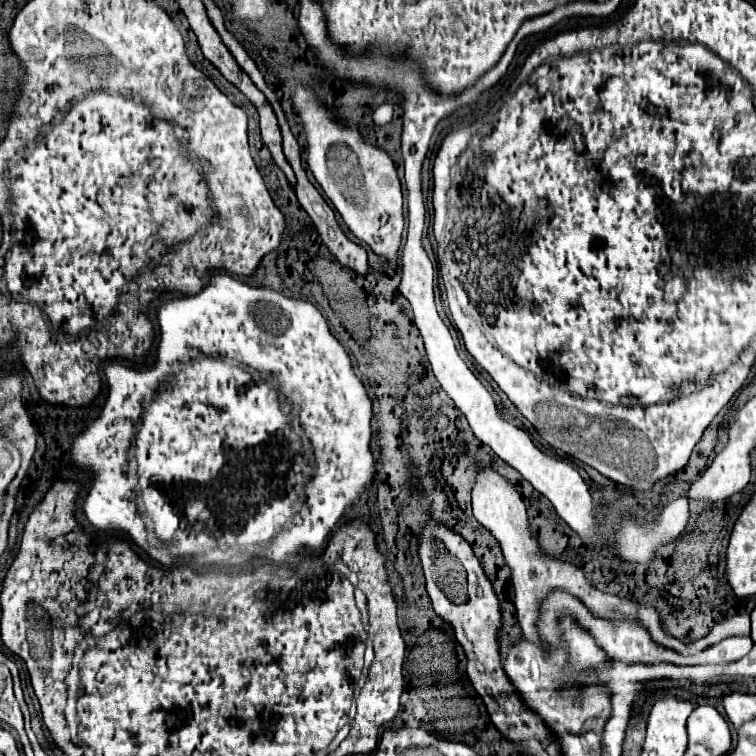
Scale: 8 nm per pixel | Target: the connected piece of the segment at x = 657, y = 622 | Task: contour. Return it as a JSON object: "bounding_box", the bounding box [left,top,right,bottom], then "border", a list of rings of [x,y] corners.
{"bounding_box":[473,469,751,653],"border":[[[481,469],[479,471],[479,477],[477,477],[477,483],[473,487],[473,517],[499,541],[501,545],[501,551],[503,551],[503,557],[511,569],[511,583],[513,583],[513,589],[515,589],[515,609],[517,609],[517,619],[519,619],[519,627],[523,631],[525,637],[533,637],[535,631],[535,621],[537,621],[537,609],[539,609],[539,603],[541,599],[547,595],[549,589],[563,589],[563,591],[569,591],[571,595],[579,597],[593,613],[601,613],[601,617],[606,619],[639,619],[641,624],[653,637],[654,641],[657,641],[659,645],[665,645],[665,647],[671,647],[679,653],[697,653],[729,635],[749,635],[751,631],[751,621],[749,621],[749,615],[747,613],[737,613],[733,617],[727,617],[723,621],[719,621],[703,639],[697,639],[697,641],[683,641],[683,639],[677,639],[669,633],[663,631],[663,623],[661,623],[661,615],[659,611],[653,607],[653,605],[647,605],[647,603],[637,603],[633,599],[621,599],[617,595],[607,595],[599,589],[595,589],[583,575],[583,571],[571,563],[565,563],[565,561],[559,561],[551,555],[547,555],[537,537],[531,533],[529,529],[529,519],[527,519],[527,513],[525,513],[525,505],[521,501],[521,495],[519,491],[515,491],[515,487],[511,483],[507,483],[501,475],[497,475],[495,471],[491,469]]]}

